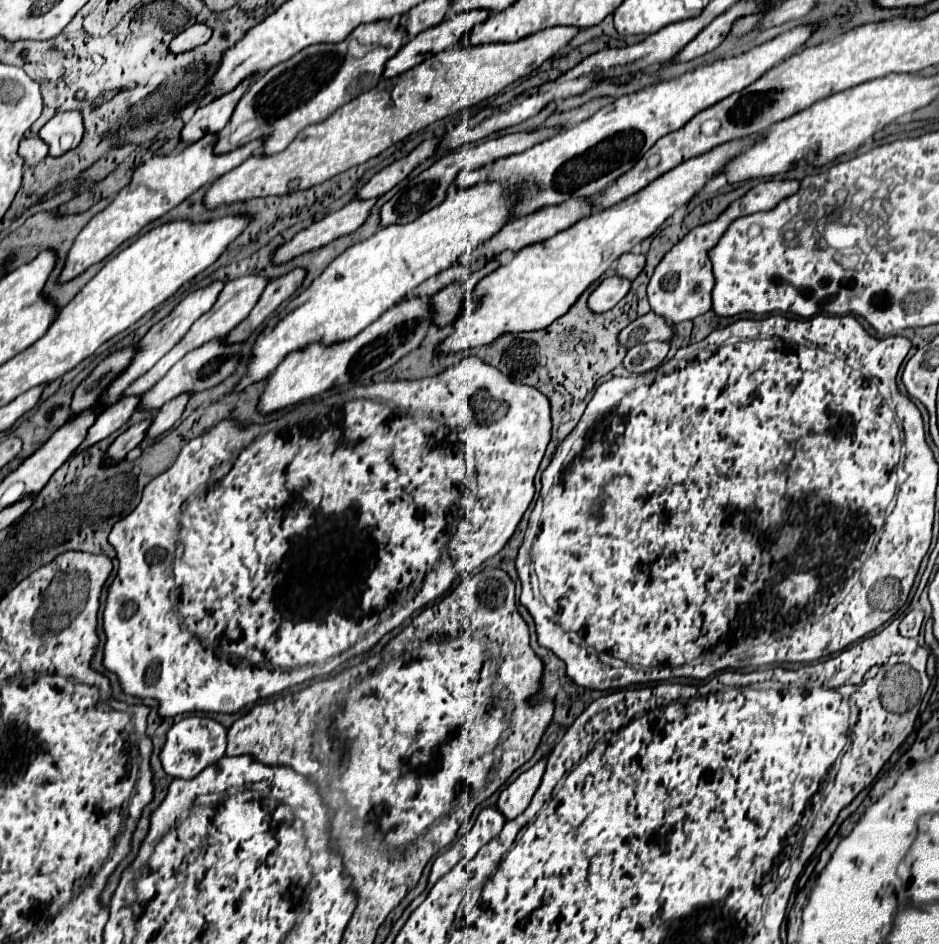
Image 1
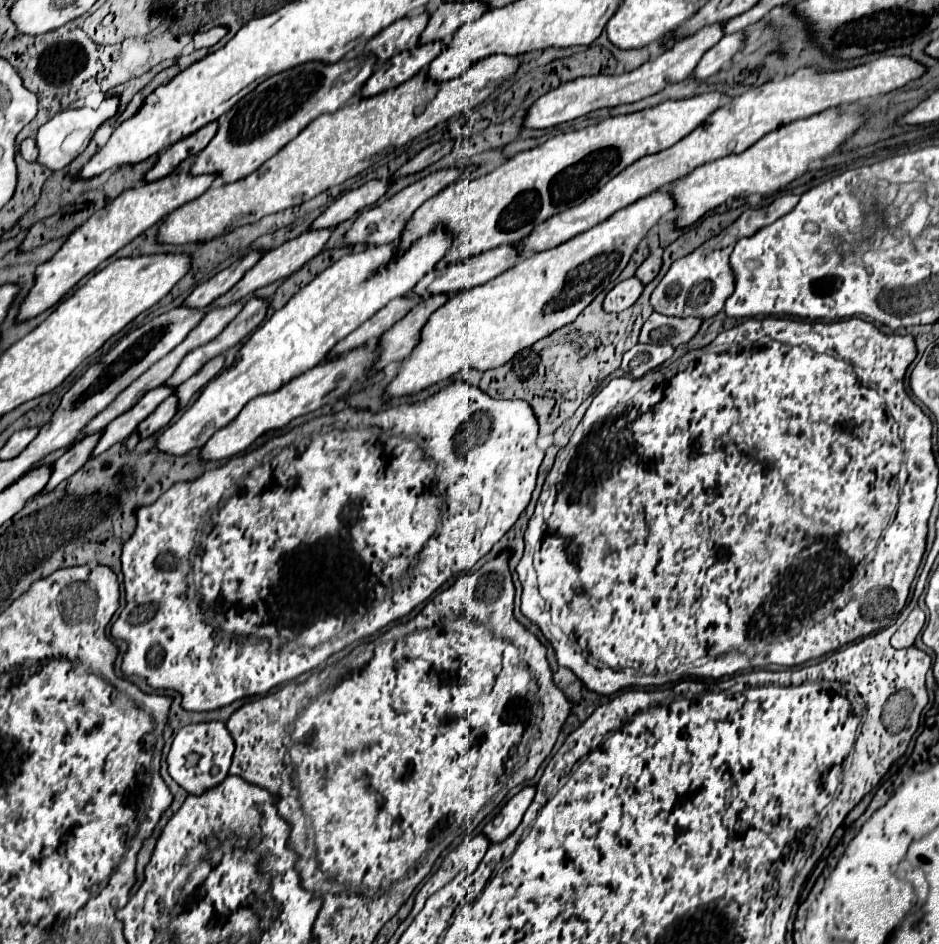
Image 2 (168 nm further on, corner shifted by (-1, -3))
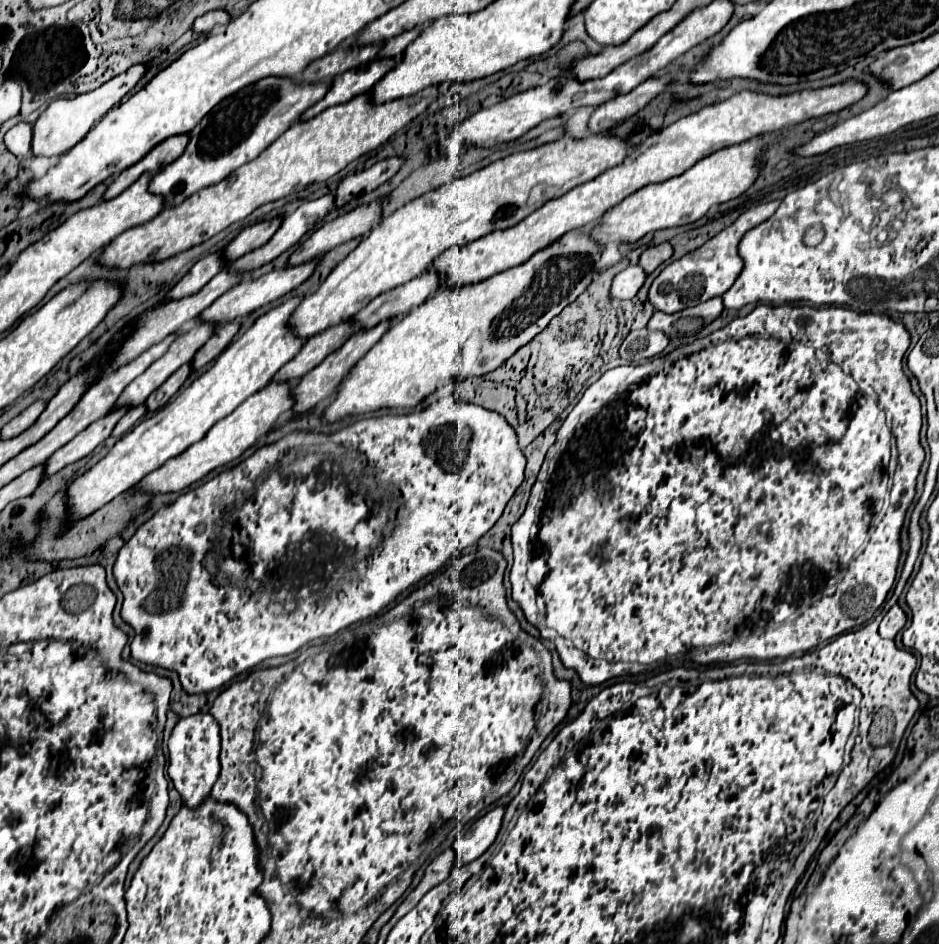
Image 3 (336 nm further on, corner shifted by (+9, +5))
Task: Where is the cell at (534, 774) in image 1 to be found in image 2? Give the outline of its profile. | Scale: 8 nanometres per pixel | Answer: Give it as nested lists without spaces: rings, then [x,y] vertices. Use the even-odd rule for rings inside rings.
[[[524,786],[516,796],[512,796],[504,804],[500,814],[484,826],[484,834],[490,838],[490,842],[502,842],[506,836],[510,836],[518,828],[524,812],[534,800],[534,794],[536,794],[536,786]]]

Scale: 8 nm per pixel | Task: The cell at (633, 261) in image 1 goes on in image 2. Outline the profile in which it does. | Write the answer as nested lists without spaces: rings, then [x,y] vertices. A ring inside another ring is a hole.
[[[648,256],[648,258],[638,266],[638,270],[636,270],[634,276],[636,276],[642,284],[648,284],[648,282],[654,280],[654,276],[656,276],[658,270],[660,270],[660,266],[662,266],[662,258],[660,258],[660,256]]]

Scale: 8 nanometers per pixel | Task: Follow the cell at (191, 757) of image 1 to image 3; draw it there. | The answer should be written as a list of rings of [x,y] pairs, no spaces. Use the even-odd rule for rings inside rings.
[[[194,714],[188,718],[182,718],[176,728],[172,730],[170,742],[170,766],[168,776],[174,782],[174,788],[180,792],[182,804],[188,808],[198,808],[210,794],[218,774],[220,774],[220,728],[218,722],[210,714]]]

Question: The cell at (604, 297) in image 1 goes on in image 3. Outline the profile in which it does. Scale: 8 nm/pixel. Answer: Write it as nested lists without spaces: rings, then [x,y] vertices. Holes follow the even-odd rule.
[[[636,264],[636,266],[628,266],[626,270],[622,270],[614,282],[612,282],[612,298],[618,300],[630,300],[638,294],[638,290],[642,288],[646,280],[646,272]]]

